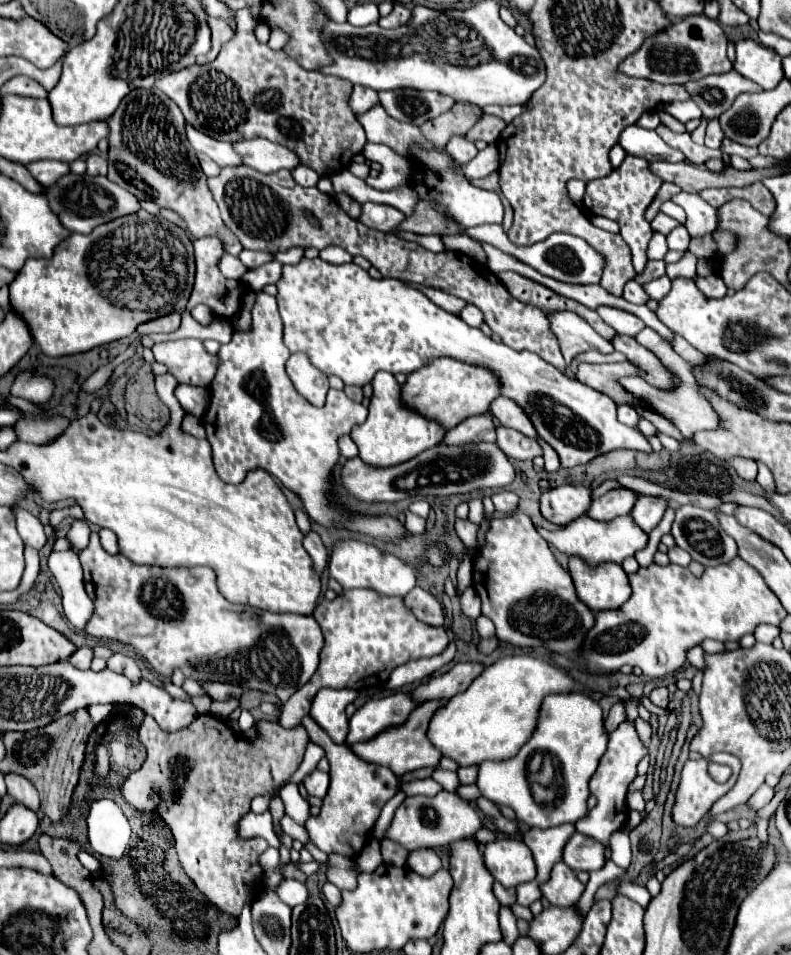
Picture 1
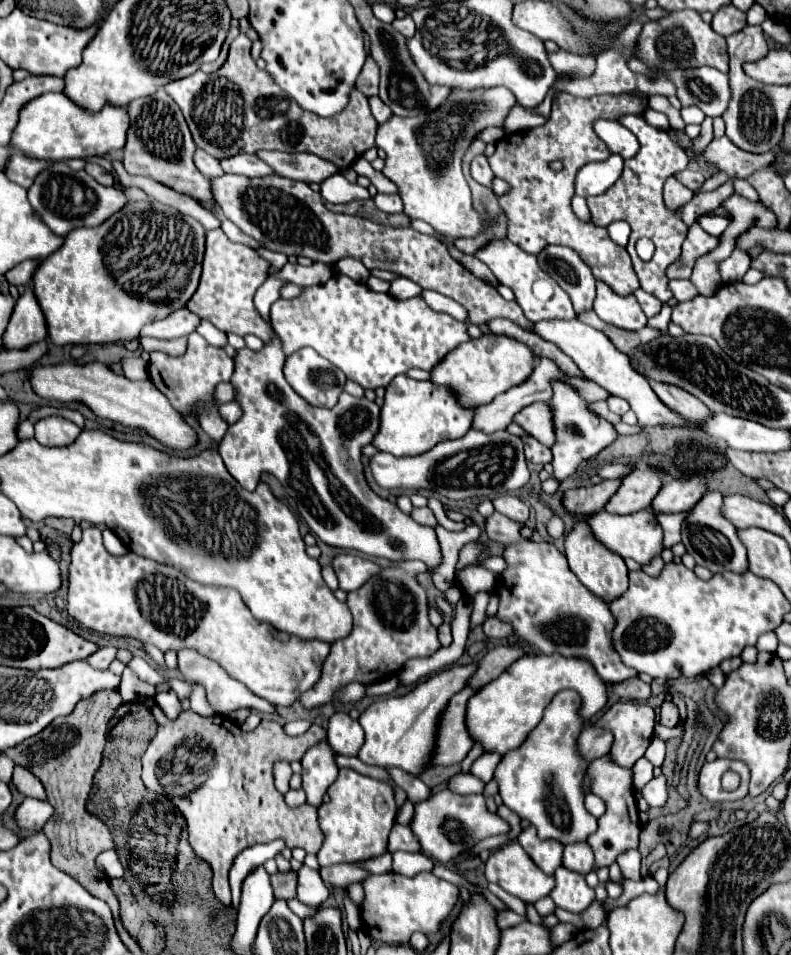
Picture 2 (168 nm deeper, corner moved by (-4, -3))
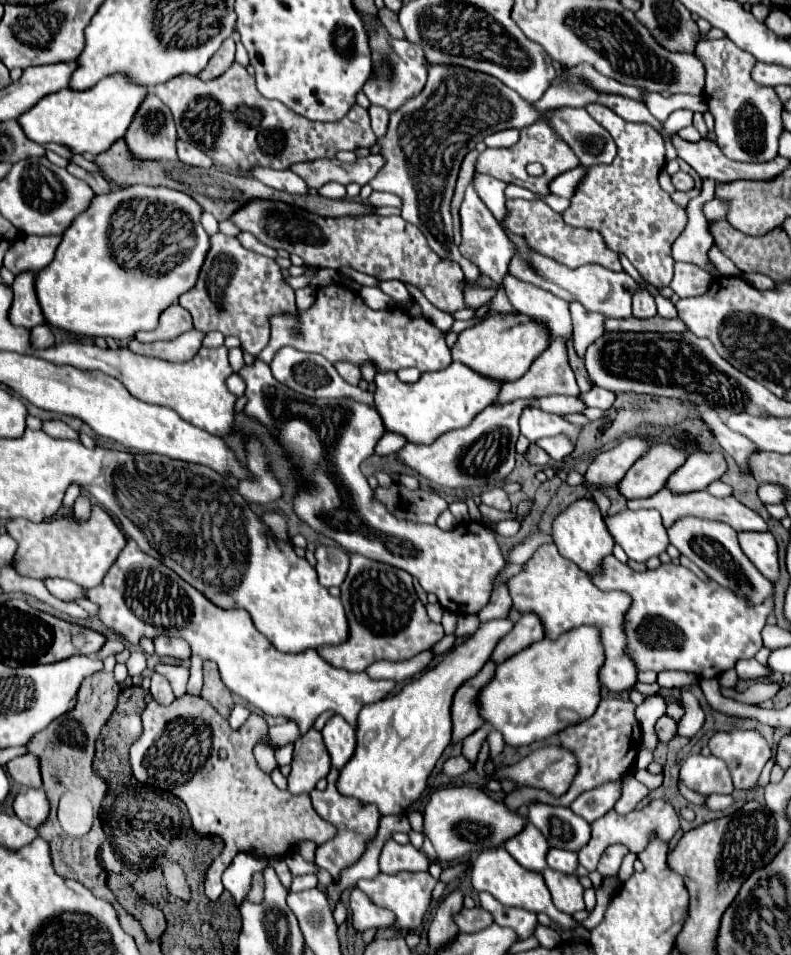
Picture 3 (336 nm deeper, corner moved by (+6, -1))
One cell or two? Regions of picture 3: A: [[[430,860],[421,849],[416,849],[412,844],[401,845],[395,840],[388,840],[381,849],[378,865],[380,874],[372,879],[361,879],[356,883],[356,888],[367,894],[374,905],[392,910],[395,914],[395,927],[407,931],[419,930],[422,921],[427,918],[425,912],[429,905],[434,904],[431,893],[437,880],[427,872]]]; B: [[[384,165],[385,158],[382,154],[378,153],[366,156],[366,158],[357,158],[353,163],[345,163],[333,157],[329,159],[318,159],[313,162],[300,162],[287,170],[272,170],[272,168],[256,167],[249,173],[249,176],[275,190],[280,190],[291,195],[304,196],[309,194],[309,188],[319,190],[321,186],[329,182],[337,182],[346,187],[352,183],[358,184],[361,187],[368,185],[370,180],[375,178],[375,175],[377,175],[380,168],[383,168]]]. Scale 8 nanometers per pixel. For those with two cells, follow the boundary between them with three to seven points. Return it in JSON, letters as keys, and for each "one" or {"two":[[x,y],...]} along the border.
{"A":{"two":[[426,871],[411,872],[406,870],[392,874],[380,873]]},"B":{"two":[[290,169],[300,177],[309,187]]}}

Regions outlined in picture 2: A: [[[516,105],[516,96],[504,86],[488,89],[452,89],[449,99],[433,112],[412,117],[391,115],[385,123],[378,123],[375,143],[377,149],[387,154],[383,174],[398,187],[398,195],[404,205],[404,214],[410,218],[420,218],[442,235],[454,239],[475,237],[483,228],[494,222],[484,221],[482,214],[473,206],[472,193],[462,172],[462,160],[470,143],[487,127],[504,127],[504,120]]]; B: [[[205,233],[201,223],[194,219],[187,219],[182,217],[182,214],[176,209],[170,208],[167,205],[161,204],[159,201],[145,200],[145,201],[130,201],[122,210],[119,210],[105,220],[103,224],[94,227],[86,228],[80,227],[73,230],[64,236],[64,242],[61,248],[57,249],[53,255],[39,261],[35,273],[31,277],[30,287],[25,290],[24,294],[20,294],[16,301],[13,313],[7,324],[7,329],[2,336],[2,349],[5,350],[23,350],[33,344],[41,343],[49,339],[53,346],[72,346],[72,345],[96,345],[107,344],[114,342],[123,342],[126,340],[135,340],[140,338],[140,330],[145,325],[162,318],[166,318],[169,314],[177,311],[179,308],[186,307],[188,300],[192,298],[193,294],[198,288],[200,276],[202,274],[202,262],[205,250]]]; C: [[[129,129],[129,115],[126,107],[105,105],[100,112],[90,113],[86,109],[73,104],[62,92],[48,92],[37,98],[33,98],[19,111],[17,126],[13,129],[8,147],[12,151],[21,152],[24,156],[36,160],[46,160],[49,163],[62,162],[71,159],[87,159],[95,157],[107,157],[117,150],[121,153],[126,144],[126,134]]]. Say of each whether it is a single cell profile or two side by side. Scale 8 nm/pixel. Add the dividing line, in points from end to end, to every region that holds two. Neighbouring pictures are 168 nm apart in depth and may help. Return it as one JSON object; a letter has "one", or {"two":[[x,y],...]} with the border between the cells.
{"A":"one","B":{"two":[[30,287],[44,318],[48,338]]},"C":"one"}

